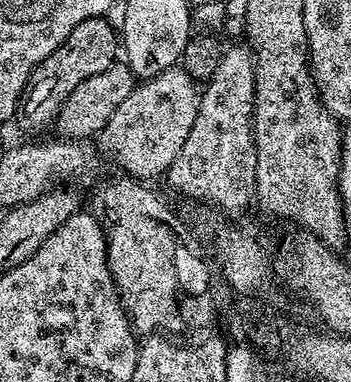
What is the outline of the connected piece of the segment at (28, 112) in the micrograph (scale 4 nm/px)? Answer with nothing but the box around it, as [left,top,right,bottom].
[18,16,118,132]

